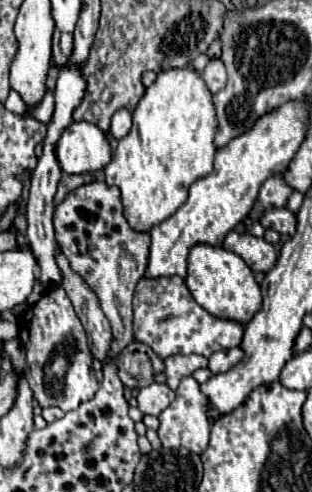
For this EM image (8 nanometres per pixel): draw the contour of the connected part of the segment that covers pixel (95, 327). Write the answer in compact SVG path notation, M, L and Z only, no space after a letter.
M56 245L56 247L58 247L56 263L58 263L58 269L62 273L62 287L66 289L68 297L70 297L70 301L74 305L74 311L76 311L78 319L82 321L84 329L86 329L92 355L96 359L104 361L106 353L108 353L110 339L112 339L110 323L108 323L104 311L100 309L100 301L98 301L96 293L88 287L88 283L78 273L72 271L70 261L62 253L60 245Z

